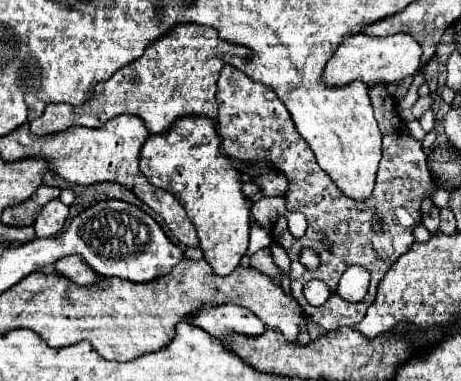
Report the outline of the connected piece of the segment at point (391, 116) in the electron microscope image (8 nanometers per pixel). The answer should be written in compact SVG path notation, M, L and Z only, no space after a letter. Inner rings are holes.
M226 65L218 79L218 135L222 137L224 153L244 163L254 163L260 159L272 161L272 165L286 173L286 177L290 179L290 189L284 195L286 207L292 213L302 213L308 221L308 229L304 237L296 239L288 231L286 217L280 217L272 227L272 239L280 243L290 257L292 297L306 311L310 321L324 327L326 331L334 331L336 327L344 325L354 327L362 321L362 315L374 301L376 287L384 273L392 267L392 263L396 263L400 255L406 253L406 249L412 247L412 229L422 219L422 201L430 199L432 193L438 189L428 169L428 157L424 153L424 147L418 139L404 131L406 123L398 117L396 101L386 93L386 85L378 83L378 87L370 87L370 99L374 107L374 117L382 133L382 161L370 199L366 199L366 203L354 203L354 199L342 195L342 191L334 187L332 179L318 167L314 151L308 147L302 135L298 135L290 113L286 111L284 103L274 95L274 91L270 91L262 83L252 81L248 75L232 65ZM376 215L384 223L382 233L372 231L372 219ZM306 247L318 253L318 269L308 269L300 263L300 253ZM352 265L362 265L370 273L368 293L358 303L346 301L336 293L342 273ZM310 279L320 279L330 287L330 297L320 307L308 307L308 301L302 295L302 287Z

